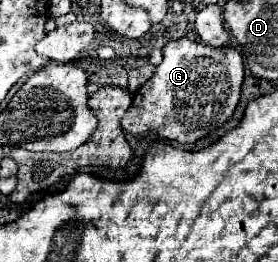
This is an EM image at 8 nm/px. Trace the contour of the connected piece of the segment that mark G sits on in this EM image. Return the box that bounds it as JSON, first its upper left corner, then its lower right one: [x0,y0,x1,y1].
[122,37,244,145]

